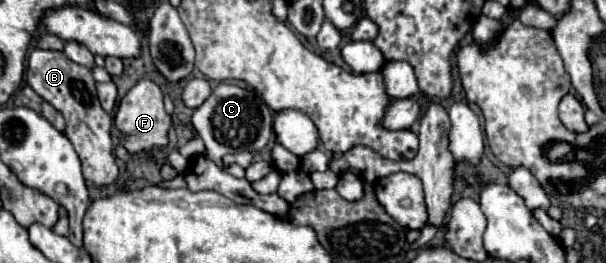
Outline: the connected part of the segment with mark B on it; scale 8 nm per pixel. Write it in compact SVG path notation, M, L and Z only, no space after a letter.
M33 49L27 63L27 83L35 93L39 93L45 101L49 101L63 117L65 117L65 135L73 143L81 163L83 163L83 177L95 185L109 185L117 179L117 165L113 157L113 143L111 143L111 117L103 111L97 93L95 81L87 67L73 63L65 57L63 51L45 51Z

